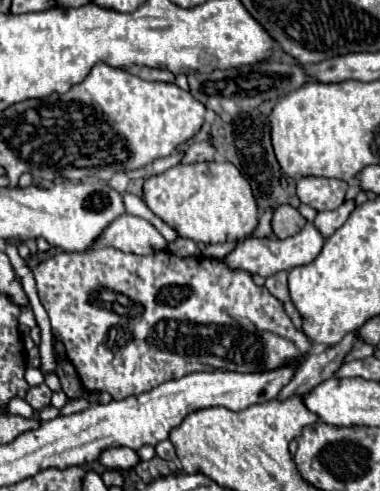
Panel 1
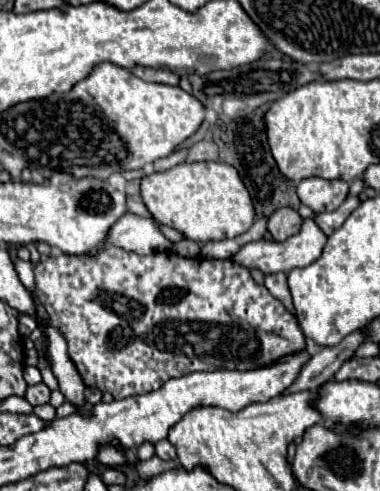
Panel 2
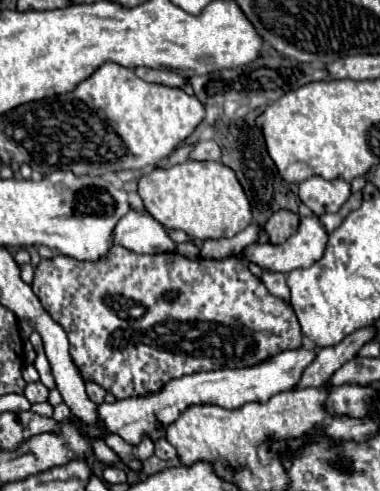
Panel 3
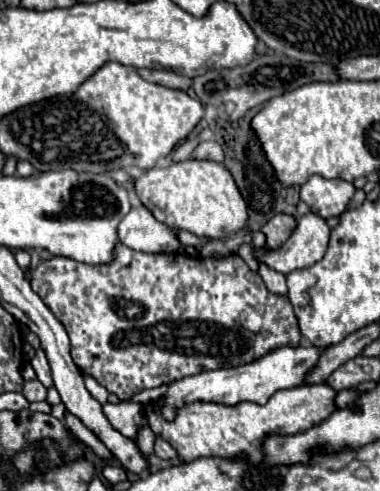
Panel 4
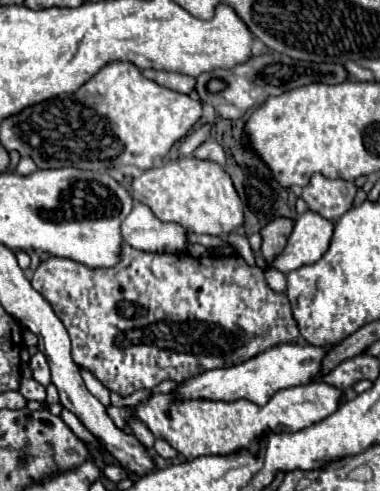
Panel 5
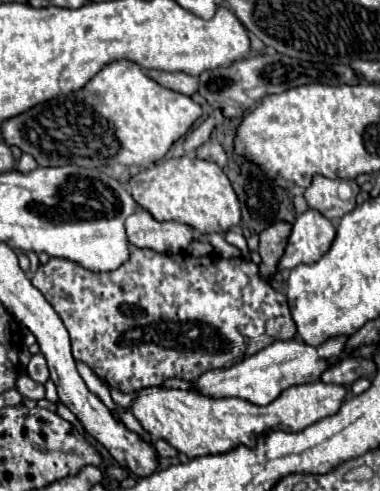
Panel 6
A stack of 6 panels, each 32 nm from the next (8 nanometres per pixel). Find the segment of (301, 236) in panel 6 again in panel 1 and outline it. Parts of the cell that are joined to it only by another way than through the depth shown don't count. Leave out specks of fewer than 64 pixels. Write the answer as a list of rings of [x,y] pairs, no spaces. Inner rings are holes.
[[[306,222],[306,226],[298,234],[294,234],[294,236],[290,236],[286,240],[276,240],[276,238],[260,238],[260,240],[250,238],[250,240],[244,240],[244,242],[240,242],[236,246],[236,250],[232,254],[228,254],[224,258],[224,262],[230,268],[242,268],[242,270],[246,270],[250,274],[258,272],[260,276],[268,278],[268,276],[272,276],[276,272],[292,270],[296,266],[310,264],[320,254],[322,246],[324,246],[324,236],[318,232],[314,222]]]

